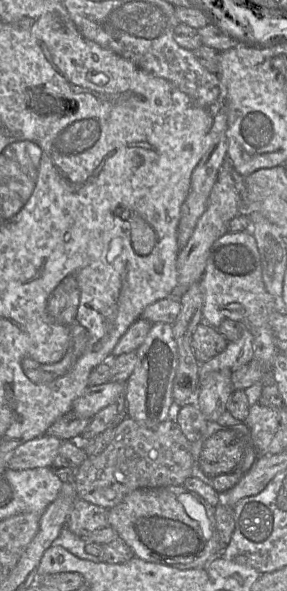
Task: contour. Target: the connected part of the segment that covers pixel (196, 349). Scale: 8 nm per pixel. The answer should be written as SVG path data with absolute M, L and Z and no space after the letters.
M204 321L197 326L191 340L193 354L200 364L220 354L227 344L228 340L217 328Z

